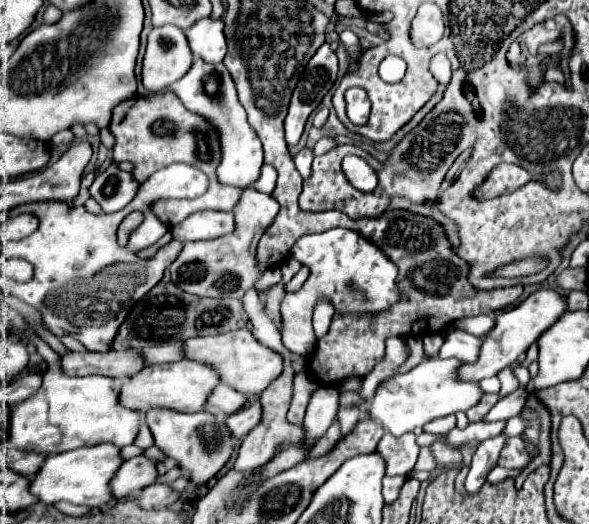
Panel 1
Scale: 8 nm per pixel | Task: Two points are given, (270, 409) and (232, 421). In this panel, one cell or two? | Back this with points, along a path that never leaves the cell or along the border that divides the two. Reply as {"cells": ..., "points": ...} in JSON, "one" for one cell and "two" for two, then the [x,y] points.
{"cells":"two","points":[[242,440],[247,436],[247,433],[249,433],[251,429],[254,429],[258,425],[258,422],[260,421],[261,404],[256,400]]}

